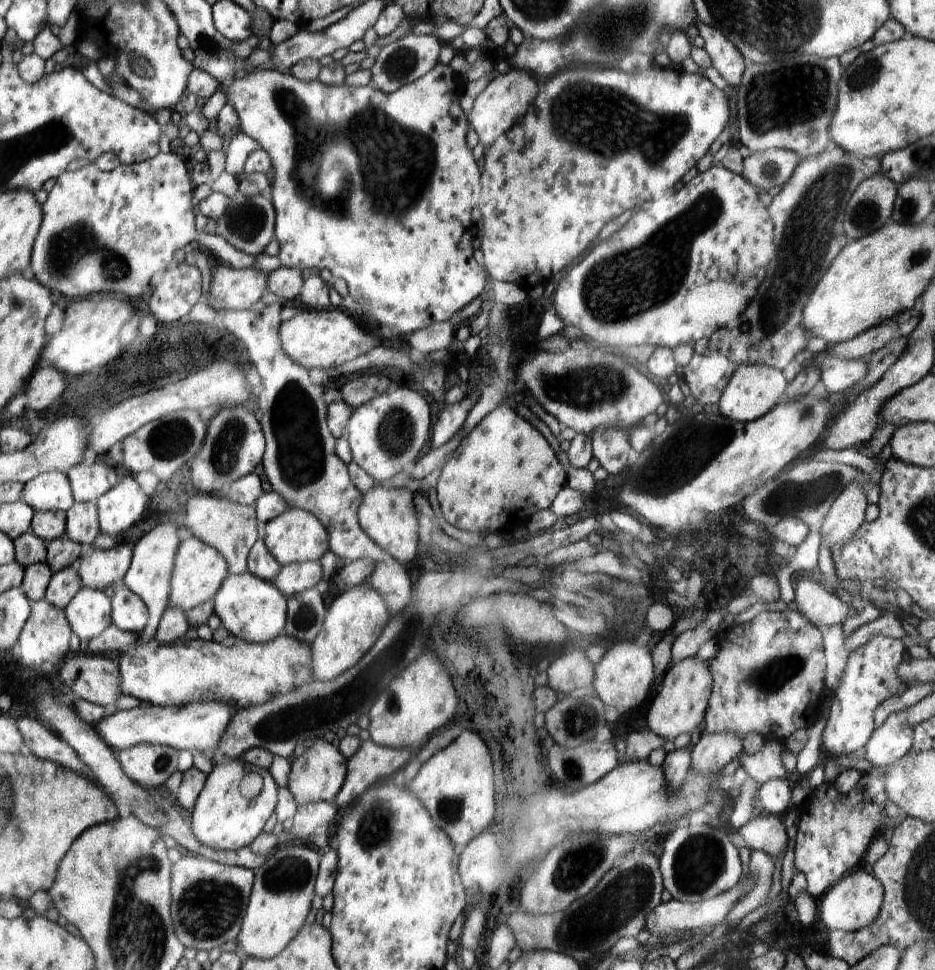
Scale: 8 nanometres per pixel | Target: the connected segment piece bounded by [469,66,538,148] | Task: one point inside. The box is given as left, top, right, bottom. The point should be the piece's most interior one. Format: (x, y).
(504, 102)

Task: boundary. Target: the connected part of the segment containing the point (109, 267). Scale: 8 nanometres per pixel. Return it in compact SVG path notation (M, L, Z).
M162 152L154 159L139 163L139 164L120 164L116 170L108 173L100 170L96 163L90 163L86 167L72 172L66 170L62 176L57 179L57 183L50 192L48 200L43 204L44 208L44 223L43 229L40 232L38 241L35 245L35 254L33 255L33 270L35 271L35 278L44 282L45 286L52 288L52 290L60 290L66 296L72 298L80 298L80 296L95 296L101 297L104 292L124 292L130 298L142 298L144 294L148 296L155 285L157 279L168 268L171 268L176 263L176 252L181 248L186 248L189 244L194 245L199 239L198 228L196 228L196 218L198 218L198 208L194 207L194 191L196 185L190 180L190 170L186 166L186 162L170 152Z

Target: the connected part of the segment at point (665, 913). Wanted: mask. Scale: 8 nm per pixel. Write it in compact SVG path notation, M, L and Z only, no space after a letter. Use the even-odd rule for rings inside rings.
M749 872L738 880L738 884L734 884L734 888L727 892L722 892L714 898L705 899L696 903L682 903L676 900L670 900L670 902L662 902L659 906L656 906L655 910L652 910L648 914L647 925L644 930L650 932L653 936L666 936L666 934L672 934L672 932L680 932L680 930L694 930L702 929L709 925L720 925L723 923L726 914L732 910L732 906L742 900L742 896L746 896L750 890L752 890L754 884L754 876Z

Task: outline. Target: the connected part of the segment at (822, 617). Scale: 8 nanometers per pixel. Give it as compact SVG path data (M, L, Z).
M802 578L794 584L795 602L801 614L812 618L816 624L843 626L853 610L836 593L825 590L822 583Z

